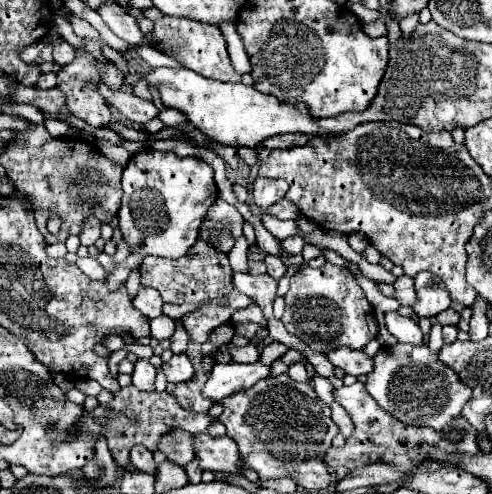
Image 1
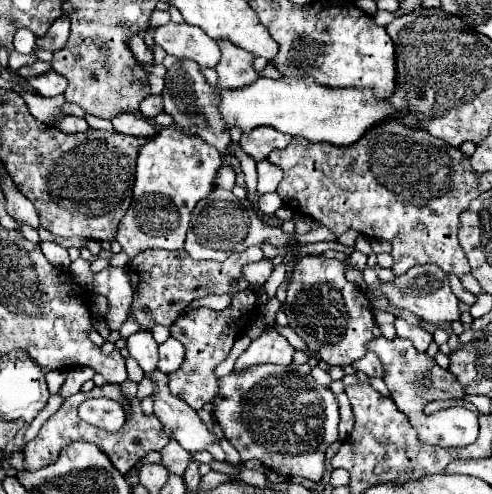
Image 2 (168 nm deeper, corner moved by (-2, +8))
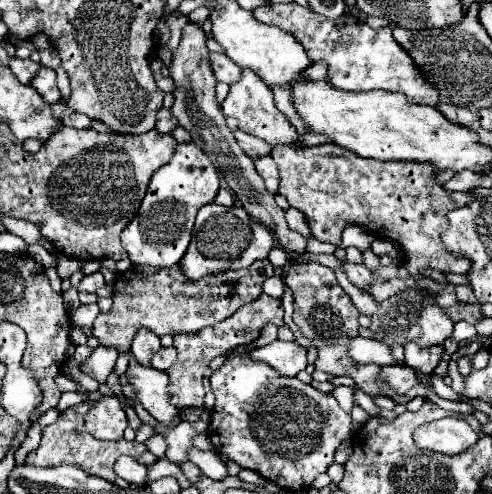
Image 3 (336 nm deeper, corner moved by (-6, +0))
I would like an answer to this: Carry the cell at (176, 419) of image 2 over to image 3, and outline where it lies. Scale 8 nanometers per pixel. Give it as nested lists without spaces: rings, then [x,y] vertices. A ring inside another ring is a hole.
[[[133,356],[127,368],[127,376],[129,382],[135,386],[137,400],[143,404],[143,408],[165,428],[171,428],[173,420],[179,418],[179,410],[169,404],[169,376],[155,370],[153,366],[141,366],[137,360],[133,360]]]

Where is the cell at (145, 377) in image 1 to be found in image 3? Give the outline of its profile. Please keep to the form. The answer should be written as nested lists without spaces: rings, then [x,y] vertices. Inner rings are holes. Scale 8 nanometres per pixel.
[[[141,330],[133,344],[131,344],[131,354],[135,356],[135,360],[143,366],[151,366],[151,358],[155,356],[155,352],[159,352],[161,344],[159,338],[155,334],[151,334],[149,330]]]

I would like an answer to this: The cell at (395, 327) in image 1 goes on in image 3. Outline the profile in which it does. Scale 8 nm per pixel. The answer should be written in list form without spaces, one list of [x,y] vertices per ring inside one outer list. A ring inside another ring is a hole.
[[[415,342],[405,344],[405,364],[423,374],[431,374],[437,368],[441,356],[443,356],[443,346],[419,348],[419,344]]]

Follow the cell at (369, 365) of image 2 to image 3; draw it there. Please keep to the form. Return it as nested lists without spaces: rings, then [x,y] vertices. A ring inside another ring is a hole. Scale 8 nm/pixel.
[[[401,364],[399,366],[381,366],[379,380],[385,382],[387,386],[391,386],[399,396],[407,394],[417,384],[413,368],[401,366]]]

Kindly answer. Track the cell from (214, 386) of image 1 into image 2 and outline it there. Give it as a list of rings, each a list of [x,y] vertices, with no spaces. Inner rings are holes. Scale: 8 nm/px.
[[[266,329],[259,338],[255,338],[249,348],[237,358],[235,370],[243,370],[255,364],[283,364],[289,366],[293,362],[295,348],[275,329]]]

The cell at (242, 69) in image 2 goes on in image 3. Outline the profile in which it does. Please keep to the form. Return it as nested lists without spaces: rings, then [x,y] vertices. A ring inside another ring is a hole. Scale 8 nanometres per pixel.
[[[249,68],[241,72],[241,78],[235,84],[231,84],[229,94],[223,100],[221,108],[223,108],[225,116],[233,116],[233,118],[239,120],[241,130],[245,130],[247,134],[259,136],[273,146],[275,144],[295,144],[297,142],[297,130],[275,108],[271,88],[267,88],[267,84],[263,84],[263,80],[259,80],[259,76],[255,76],[255,72],[251,72]]]

